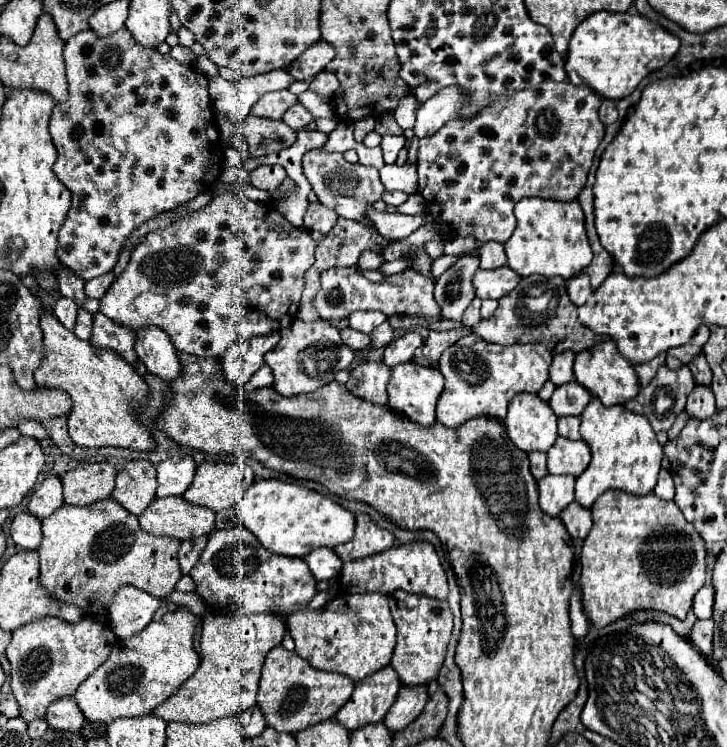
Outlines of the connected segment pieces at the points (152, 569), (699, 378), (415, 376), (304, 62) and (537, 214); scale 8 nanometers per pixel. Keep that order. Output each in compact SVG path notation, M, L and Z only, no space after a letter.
M99 500L91 506L61 506L57 512L47 516L43 522L43 542L39 546L39 584L49 592L49 596L83 608L85 616L99 620L107 616L107 604L113 600L113 592L119 586L135 586L157 598L163 598L173 592L177 580L181 578L177 552L179 540L169 536L151 536L139 528L137 516L131 516L115 500Z
M699 354L691 364L689 364L689 370L693 372L693 378L695 378L695 384L697 386L709 386L711 384L711 368L705 360L703 354Z
M413 362L399 364L391 370L391 380L387 386L389 392L389 408L403 414L409 420L415 420L421 426L431 426L435 422L435 404L439 394L443 392L443 376L437 368L417 366Z
M325 40L313 44L307 52L303 52L291 66L289 66L289 74L295 80L305 80L311 82L319 72L325 70L325 66L333 60L335 56L335 48L331 44L327 44Z
M523 198L515 206L517 228L509 242L505 244L505 254L509 258L509 268L519 276L541 274L545 278L561 276L565 280L581 274L593 260L589 240L585 234L583 210L573 202L555 202L545 198Z

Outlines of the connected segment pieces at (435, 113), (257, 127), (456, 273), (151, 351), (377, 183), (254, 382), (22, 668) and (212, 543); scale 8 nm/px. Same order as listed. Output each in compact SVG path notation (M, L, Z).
M455 86L441 88L437 96L427 100L417 110L417 122L415 122L415 136L425 138L433 136L445 122L459 118L459 108L463 104L463 94Z
M247 116L243 124L243 136L249 142L249 154L253 158L289 148L297 140L297 132L283 120L263 120L257 116Z
M461 256L439 280L435 280L435 300L445 320L461 320L465 308L475 298L471 278L479 270L479 258Z
M143 328L137 332L135 352L147 370L163 382L173 382L181 376L183 364L179 360L179 352L169 336L159 328Z
M319 148L309 150L303 156L303 174L311 182L313 192L317 194L323 206L333 208L339 216L351 220L365 220L363 216L365 208L371 208L373 202L381 200L381 194L385 192L377 168L369 168L363 164L349 164L339 152L327 152Z
M267 364L251 378L251 382L247 386L243 386L243 390L247 392L253 392L253 390L259 390L259 388L267 388L273 384L273 372L271 368L267 368Z
M43 618L17 628L5 654L11 664L11 688L19 702L21 718L27 722L43 718L53 700L73 696L77 686L109 658L113 644L115 636L111 628L89 618L77 624L65 624L59 618Z
M243 526L213 530L209 542L191 570L195 594L217 614L277 614L287 616L307 606L317 594L317 580L305 560L277 556L265 550L259 540Z

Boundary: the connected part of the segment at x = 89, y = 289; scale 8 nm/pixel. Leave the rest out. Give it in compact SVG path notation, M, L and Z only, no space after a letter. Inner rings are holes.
M107 272L105 276L97 276L93 280L87 280L85 282L85 294L89 298L101 298L107 292L107 288L111 286L111 282L113 282L113 272Z

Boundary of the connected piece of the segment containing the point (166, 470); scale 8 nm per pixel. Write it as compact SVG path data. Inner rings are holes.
M173 456L157 464L157 498L181 496L189 488L195 468L191 456Z

